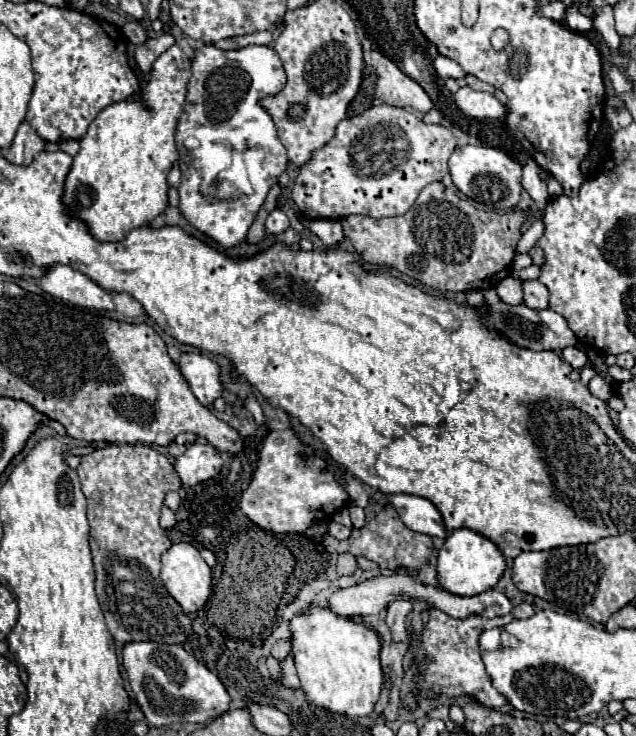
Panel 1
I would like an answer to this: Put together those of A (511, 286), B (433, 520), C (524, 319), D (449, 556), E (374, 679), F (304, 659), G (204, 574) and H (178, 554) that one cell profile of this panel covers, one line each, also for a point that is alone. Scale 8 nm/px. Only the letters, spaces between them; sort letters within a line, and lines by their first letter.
A
B
C
D
E F
G H

